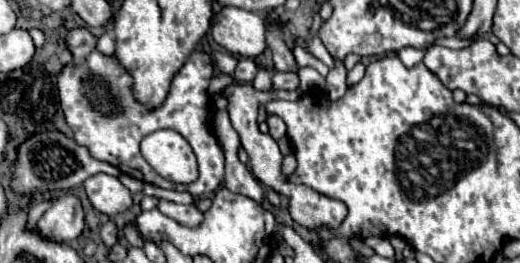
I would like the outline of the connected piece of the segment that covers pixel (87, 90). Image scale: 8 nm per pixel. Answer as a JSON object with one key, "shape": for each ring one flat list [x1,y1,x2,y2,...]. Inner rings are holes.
{"shape":[[85,28,71,30,67,34,67,46,73,54,73,60,59,72,59,100,65,112,65,120,73,130,73,138,77,140,77,144,89,148,89,154,93,158,117,166,123,174,129,174,141,182,159,188,173,190,173,182,161,178,139,152,139,144,143,136,161,128,169,128,179,132,189,142,197,158,199,178,193,184,183,186,183,190,191,192,193,196,219,190,223,182,225,156,209,126,207,88,213,76,211,56,203,52,193,52,183,64,183,68,177,72,177,76,173,78,169,96,163,102,163,106,149,112,133,98,131,92,133,78,127,74,127,70,117,62,115,56,99,54,95,42,97,38,89,30]]}

